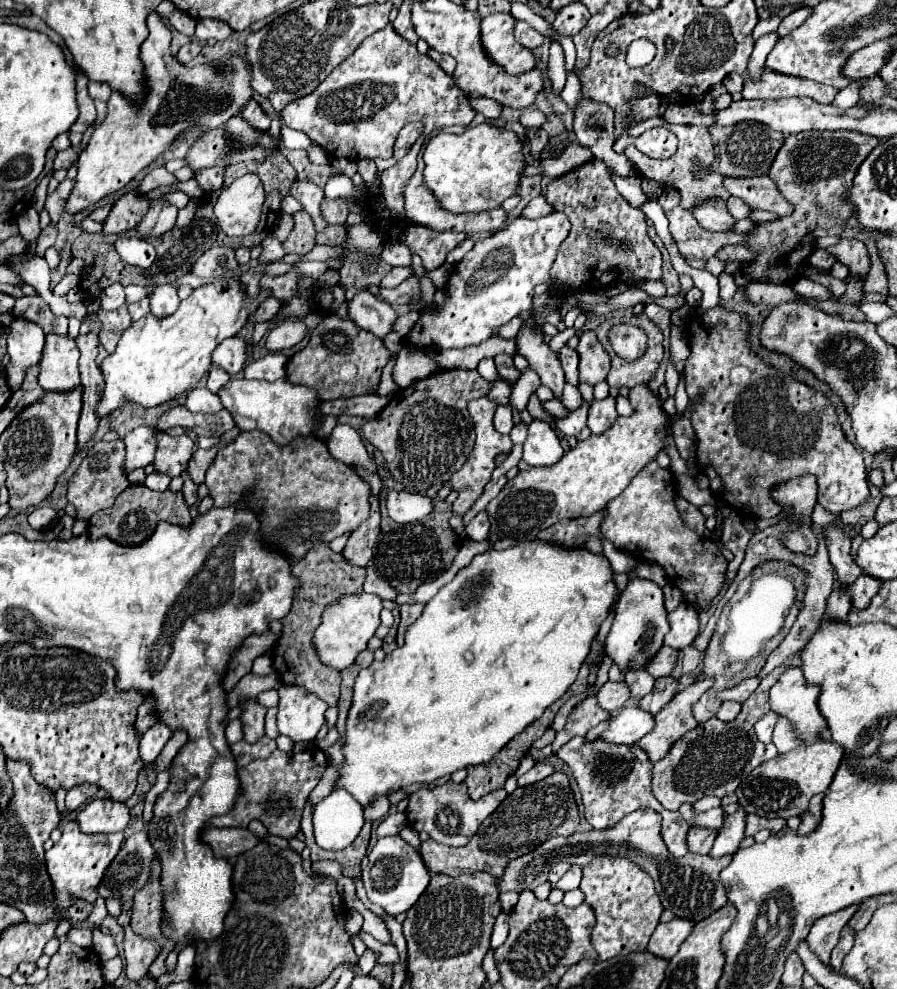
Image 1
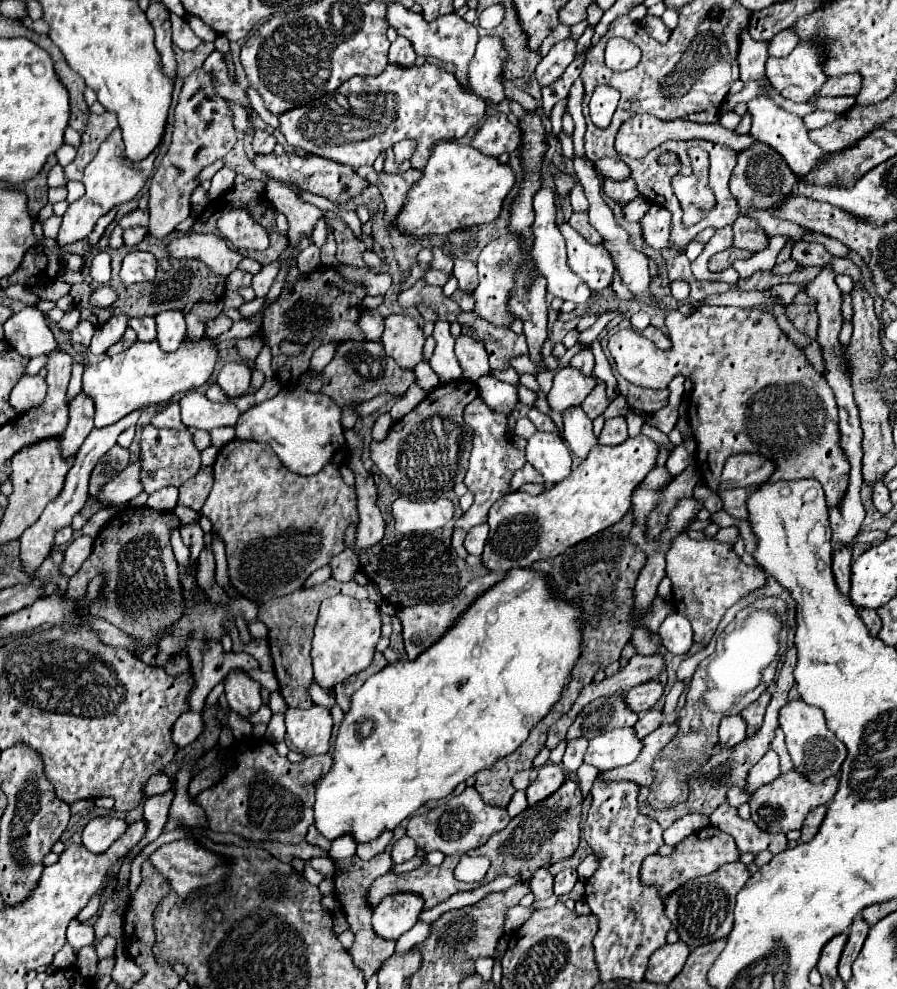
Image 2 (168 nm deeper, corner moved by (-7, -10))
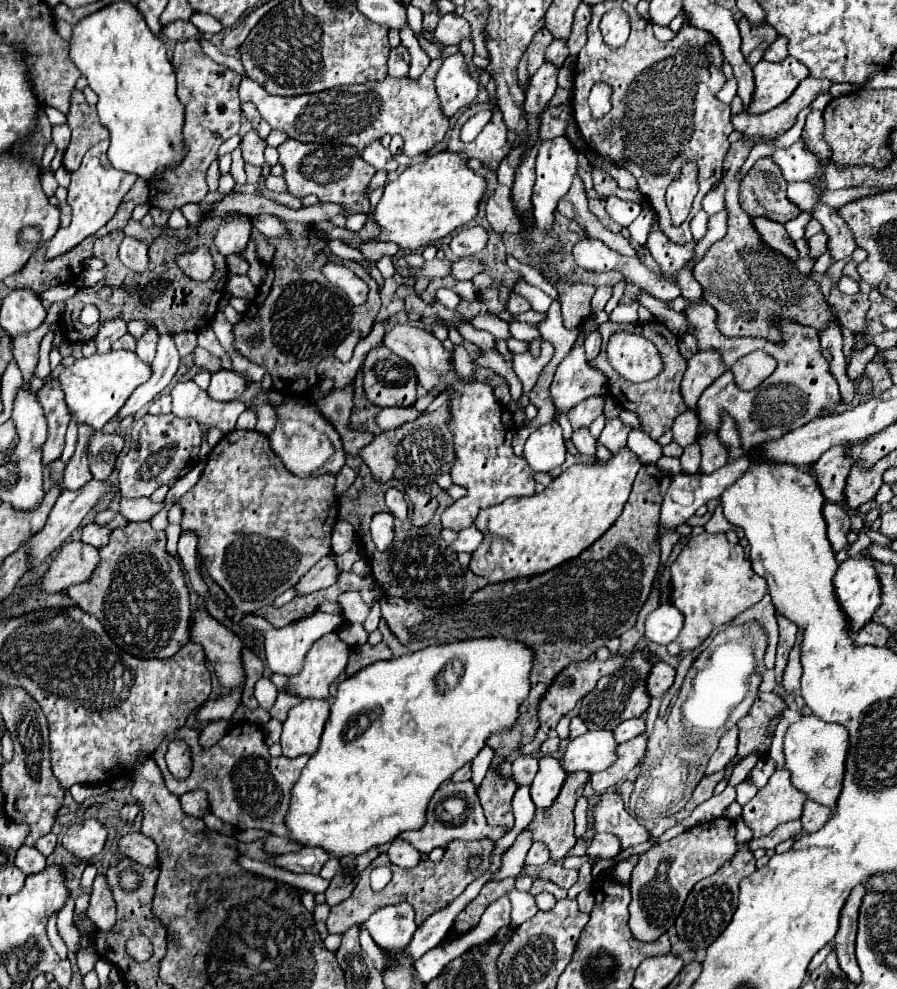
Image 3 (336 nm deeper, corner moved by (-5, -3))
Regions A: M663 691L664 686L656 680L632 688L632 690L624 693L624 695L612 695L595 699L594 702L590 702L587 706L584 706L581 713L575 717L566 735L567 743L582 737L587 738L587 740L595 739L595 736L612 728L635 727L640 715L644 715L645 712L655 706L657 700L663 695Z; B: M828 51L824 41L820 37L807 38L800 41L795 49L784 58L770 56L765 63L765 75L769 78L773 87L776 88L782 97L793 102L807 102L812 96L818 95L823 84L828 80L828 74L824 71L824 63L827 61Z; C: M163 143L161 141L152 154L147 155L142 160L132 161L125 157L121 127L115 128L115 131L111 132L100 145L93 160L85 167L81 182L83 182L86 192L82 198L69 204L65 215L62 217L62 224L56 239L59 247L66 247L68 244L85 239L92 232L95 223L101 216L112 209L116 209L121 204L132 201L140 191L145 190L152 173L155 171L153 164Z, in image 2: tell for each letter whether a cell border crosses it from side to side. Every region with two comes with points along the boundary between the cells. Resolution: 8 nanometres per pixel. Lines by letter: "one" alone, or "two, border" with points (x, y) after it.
A: two, border (624, 695), (623, 703), (639, 715)
B: one
C: one

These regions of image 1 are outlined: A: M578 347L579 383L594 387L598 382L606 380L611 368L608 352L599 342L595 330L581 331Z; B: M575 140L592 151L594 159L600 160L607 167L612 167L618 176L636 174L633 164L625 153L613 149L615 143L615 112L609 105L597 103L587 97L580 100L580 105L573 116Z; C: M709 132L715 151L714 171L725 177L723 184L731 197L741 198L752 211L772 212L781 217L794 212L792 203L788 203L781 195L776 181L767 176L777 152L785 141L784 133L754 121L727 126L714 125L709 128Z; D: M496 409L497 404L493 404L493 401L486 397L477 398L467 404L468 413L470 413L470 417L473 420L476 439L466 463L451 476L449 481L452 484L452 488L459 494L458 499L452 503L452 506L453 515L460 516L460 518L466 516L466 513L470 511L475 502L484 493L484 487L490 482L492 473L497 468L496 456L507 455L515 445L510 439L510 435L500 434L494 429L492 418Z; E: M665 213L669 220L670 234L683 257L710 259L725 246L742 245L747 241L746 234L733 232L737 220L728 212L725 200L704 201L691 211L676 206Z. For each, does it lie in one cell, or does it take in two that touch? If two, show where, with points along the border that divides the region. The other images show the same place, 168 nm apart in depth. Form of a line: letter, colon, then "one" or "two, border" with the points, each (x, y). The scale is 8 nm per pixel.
A: one
B: one
C: two, border (766, 175), (745, 177), (725, 177)
D: one
E: two, border (691, 210), (693, 217), (702, 227), (709, 230), (732, 231)

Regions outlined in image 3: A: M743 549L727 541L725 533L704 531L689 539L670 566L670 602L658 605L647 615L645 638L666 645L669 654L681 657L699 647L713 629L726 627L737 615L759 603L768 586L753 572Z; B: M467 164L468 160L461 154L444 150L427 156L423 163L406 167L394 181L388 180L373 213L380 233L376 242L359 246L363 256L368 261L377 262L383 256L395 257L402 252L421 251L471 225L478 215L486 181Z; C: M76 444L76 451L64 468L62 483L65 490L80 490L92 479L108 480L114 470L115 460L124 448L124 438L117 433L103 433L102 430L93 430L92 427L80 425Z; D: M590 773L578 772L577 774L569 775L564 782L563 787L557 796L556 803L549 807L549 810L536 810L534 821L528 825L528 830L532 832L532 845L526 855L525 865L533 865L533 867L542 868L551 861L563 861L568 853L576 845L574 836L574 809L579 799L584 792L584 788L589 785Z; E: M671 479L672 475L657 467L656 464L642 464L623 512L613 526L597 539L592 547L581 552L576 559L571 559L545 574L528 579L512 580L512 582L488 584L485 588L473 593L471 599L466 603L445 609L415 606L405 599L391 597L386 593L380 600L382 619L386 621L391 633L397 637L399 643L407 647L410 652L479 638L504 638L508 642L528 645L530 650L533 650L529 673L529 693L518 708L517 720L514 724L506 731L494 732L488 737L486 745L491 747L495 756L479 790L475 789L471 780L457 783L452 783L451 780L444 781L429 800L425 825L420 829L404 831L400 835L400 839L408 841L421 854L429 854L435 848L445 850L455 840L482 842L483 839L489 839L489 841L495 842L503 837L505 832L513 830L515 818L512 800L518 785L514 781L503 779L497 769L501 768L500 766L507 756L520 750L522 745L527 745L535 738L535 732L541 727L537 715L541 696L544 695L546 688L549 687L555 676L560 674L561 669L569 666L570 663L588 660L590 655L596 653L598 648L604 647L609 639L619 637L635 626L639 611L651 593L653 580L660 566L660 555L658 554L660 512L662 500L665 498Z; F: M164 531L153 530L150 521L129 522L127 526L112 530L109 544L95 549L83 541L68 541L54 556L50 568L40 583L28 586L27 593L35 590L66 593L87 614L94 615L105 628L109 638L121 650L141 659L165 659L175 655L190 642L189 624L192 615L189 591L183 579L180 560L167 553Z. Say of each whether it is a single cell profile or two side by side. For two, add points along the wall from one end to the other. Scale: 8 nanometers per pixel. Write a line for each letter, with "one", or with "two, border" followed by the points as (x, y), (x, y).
A: two, border (670, 601), (682, 614), (683, 621), (677, 636), (666, 645)
B: two, border (376, 242), (388, 241), (395, 243), (401, 252)
C: two, border (94, 430), (88, 437), (86, 447), (88, 467), (94, 477)
D: two, border (532, 840), (539, 840), (548, 849), (551, 860)
E: two, border (478, 791), (478, 799), (486, 821), (493, 826), (500, 825), (506, 831)
F: two, border (99, 550), (99, 564), (89, 580), (73, 584), (65, 592)

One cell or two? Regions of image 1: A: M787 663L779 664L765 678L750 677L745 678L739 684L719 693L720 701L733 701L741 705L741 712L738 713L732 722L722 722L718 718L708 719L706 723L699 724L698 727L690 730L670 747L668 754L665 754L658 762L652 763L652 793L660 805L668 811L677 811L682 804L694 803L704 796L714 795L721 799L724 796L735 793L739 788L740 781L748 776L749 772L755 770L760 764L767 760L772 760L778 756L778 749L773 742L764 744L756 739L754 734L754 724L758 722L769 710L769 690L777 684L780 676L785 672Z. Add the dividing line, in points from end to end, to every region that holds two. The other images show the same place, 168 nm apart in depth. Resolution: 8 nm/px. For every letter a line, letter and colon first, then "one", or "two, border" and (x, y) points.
A: two, border (761, 679), (751, 694), (740, 704)

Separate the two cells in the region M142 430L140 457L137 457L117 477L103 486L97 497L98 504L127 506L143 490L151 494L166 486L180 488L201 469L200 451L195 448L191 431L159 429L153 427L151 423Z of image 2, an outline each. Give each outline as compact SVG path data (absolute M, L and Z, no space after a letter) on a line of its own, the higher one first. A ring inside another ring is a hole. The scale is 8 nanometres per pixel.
M151 423L142 428L140 457L142 460L141 482L143 489L151 494L166 486L180 488L201 469L200 451L195 448L191 431L159 429Z
M137 457L127 468L99 491L97 502L102 506L124 504L127 506L143 491L141 482L142 460Z

